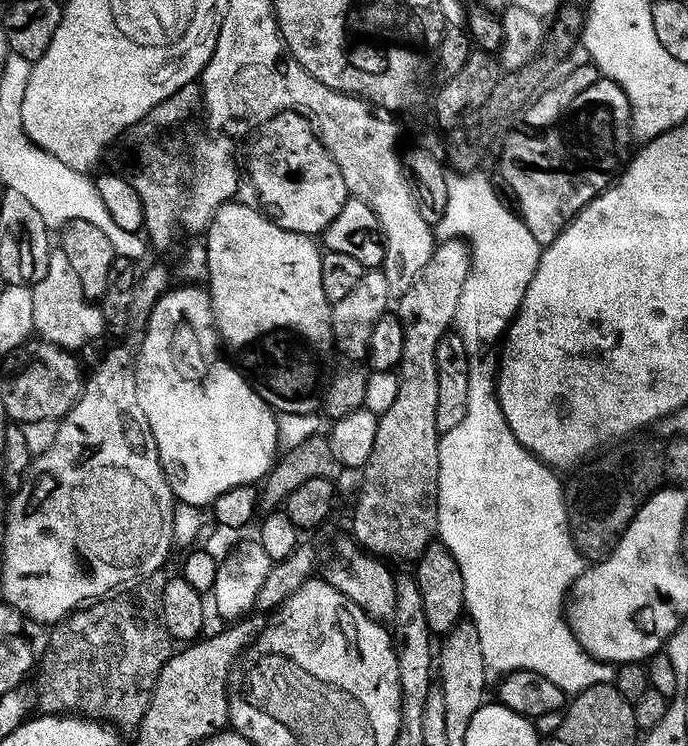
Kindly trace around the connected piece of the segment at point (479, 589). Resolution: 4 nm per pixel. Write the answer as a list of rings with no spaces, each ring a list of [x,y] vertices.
[[[480,360],[471,365],[470,395],[466,401],[466,418],[454,426],[454,430],[443,433],[438,446],[438,522],[436,530],[439,543],[444,544],[458,562],[462,570],[462,582],[464,583],[464,606],[467,615],[478,630],[478,642],[482,646],[482,658],[484,667],[489,673],[503,674],[505,672],[517,672],[518,670],[530,670],[534,674],[542,674],[542,678],[550,678],[554,686],[558,686],[566,694],[577,694],[588,687],[602,683],[611,685],[616,678],[617,665],[608,663],[607,660],[595,660],[591,654],[577,642],[576,635],[568,627],[566,619],[566,597],[569,595],[572,583],[584,573],[586,561],[572,541],[572,530],[568,527],[568,506],[566,503],[565,485],[560,485],[560,480],[555,471],[549,468],[543,460],[538,459],[533,452],[526,451],[514,438],[510,426],[500,409],[500,402],[496,397],[497,373],[492,372],[492,364],[488,360]]]

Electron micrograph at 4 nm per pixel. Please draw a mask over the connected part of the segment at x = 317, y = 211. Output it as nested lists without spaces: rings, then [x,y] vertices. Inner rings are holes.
[[[291,110],[281,112],[279,116],[273,116],[259,129],[255,140],[257,146],[268,155],[268,164],[252,164],[248,168],[249,174],[252,175],[252,184],[260,195],[258,204],[264,215],[278,226],[303,236],[315,237],[323,233],[325,226],[335,218],[338,210],[342,210],[342,206],[350,199],[350,193],[335,156],[325,147],[325,142],[318,135],[313,121],[299,112]]]

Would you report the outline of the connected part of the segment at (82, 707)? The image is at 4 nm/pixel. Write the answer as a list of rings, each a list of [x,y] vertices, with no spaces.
[[[163,571],[152,572],[127,590],[91,601],[51,625],[49,632],[52,633],[48,636],[44,657],[41,660],[39,657],[38,671],[35,673],[34,704],[40,707],[41,713],[50,716],[79,716],[117,729],[132,730],[139,725],[148,709],[152,691],[156,689],[158,674],[174,651],[172,635],[162,622],[162,590],[166,590],[168,579]]]

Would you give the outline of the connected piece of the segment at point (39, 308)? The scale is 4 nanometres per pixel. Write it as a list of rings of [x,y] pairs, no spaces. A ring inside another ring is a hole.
[[[56,250],[47,257],[48,273],[41,275],[31,285],[33,296],[33,326],[40,334],[39,339],[49,344],[57,344],[60,348],[80,350],[85,345],[96,342],[106,332],[104,313],[95,303],[89,302],[74,270],[70,270],[64,253]]]

